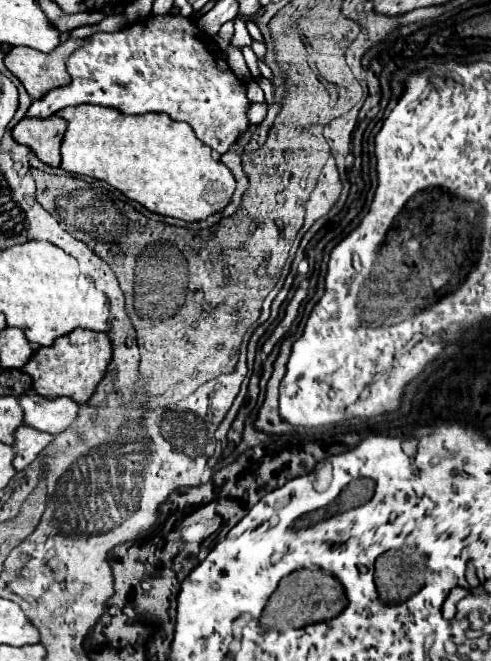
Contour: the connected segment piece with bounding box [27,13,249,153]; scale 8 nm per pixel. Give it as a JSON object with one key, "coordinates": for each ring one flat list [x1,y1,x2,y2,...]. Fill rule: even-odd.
{"coordinates":[[171,13,151,15,115,33,103,33,103,31,93,33,91,37,85,39,85,43,75,53,69,55,67,71,71,75,71,83,65,87,51,89,45,97,35,99,27,111,29,117,45,119,59,109,81,105,81,103,113,107,127,115,157,111,157,113,167,113,173,121,189,123,195,135,217,153,229,151,229,147,237,143,239,135,249,125,249,119,245,115,249,107,249,99,245,97,245,83,233,75,233,71,225,61,223,51,217,47,213,37,201,31,187,17,175,17]]}

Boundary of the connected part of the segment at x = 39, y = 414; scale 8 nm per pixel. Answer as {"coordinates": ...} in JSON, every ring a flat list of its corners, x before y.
{"coordinates":[[27,389,19,397,19,407,23,407,25,425,31,425,33,429,47,433,65,431,79,411,79,405,67,397,45,399,37,395,33,389]]}

